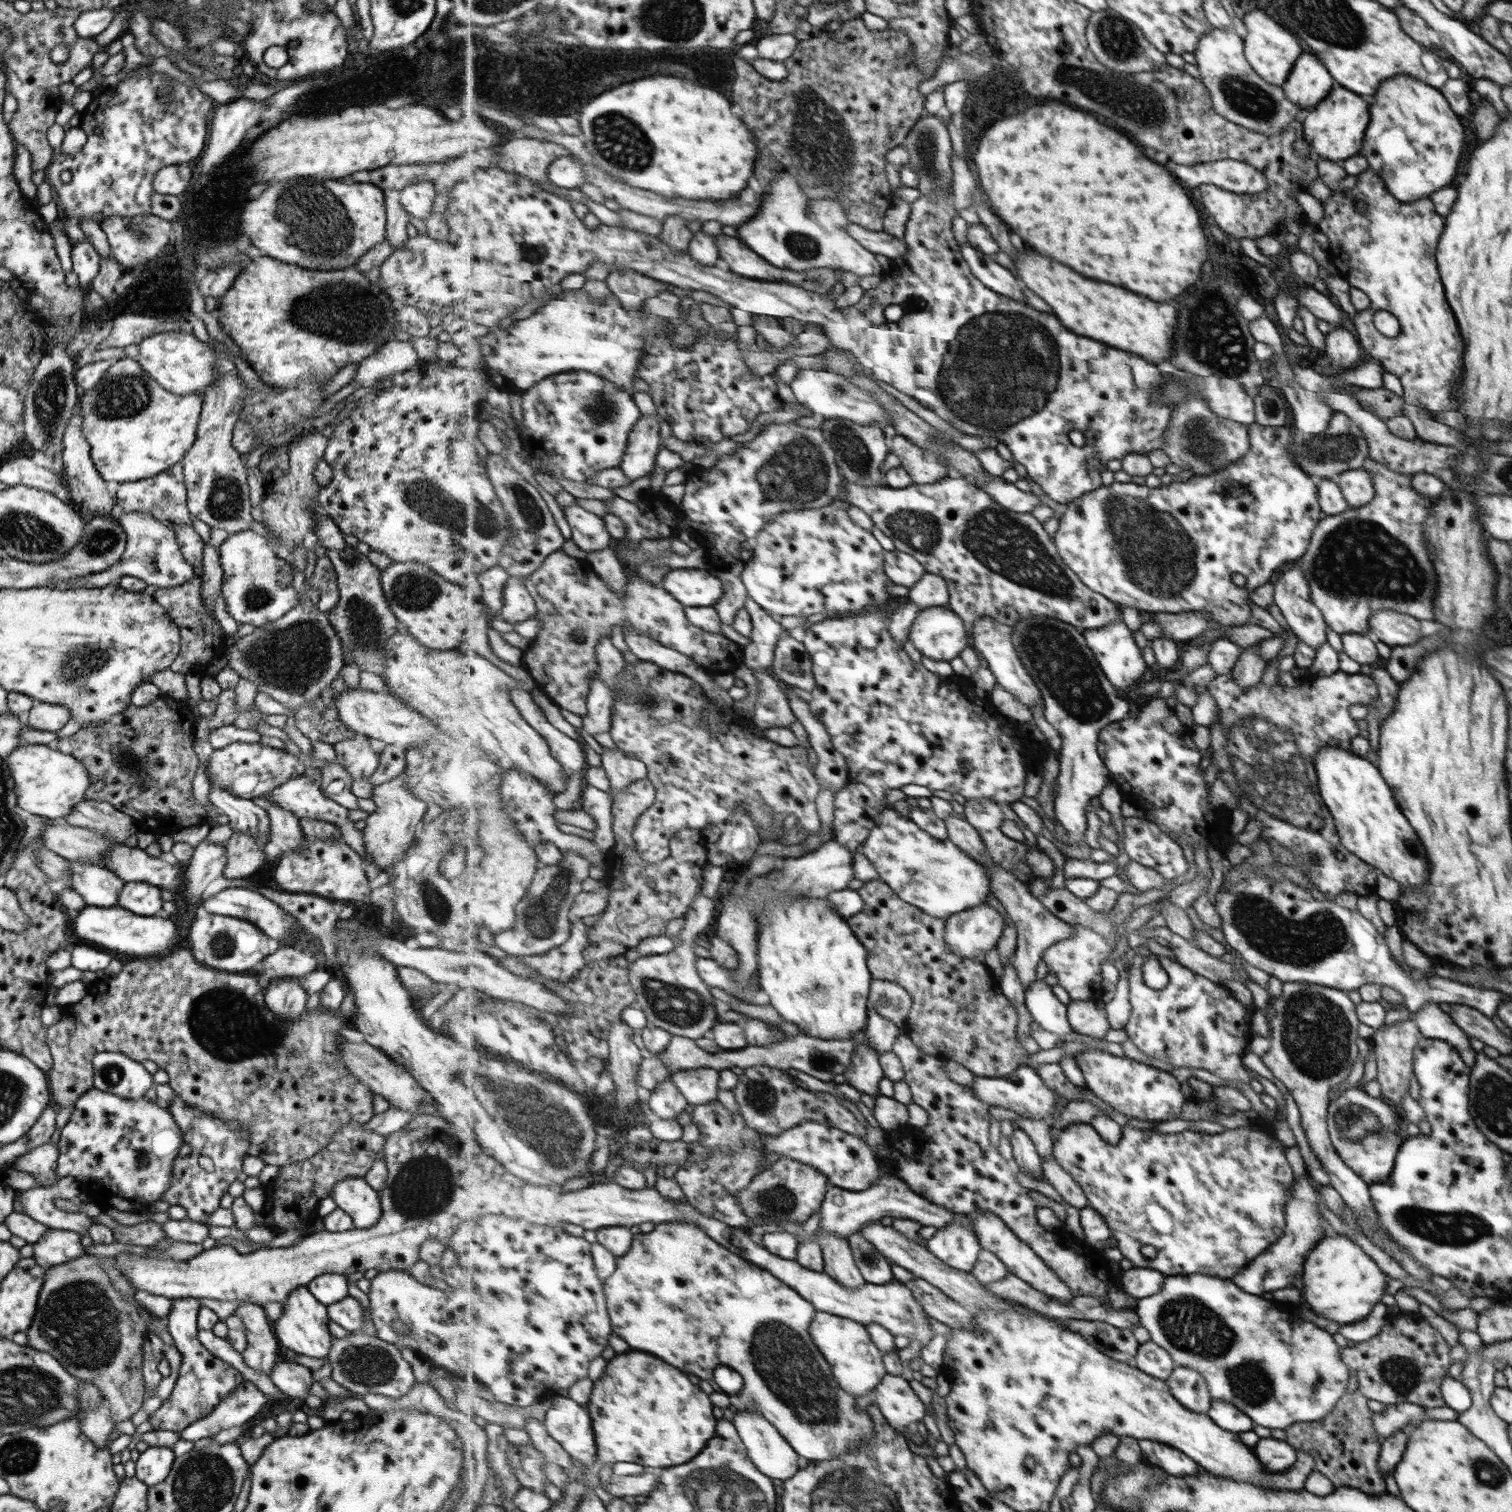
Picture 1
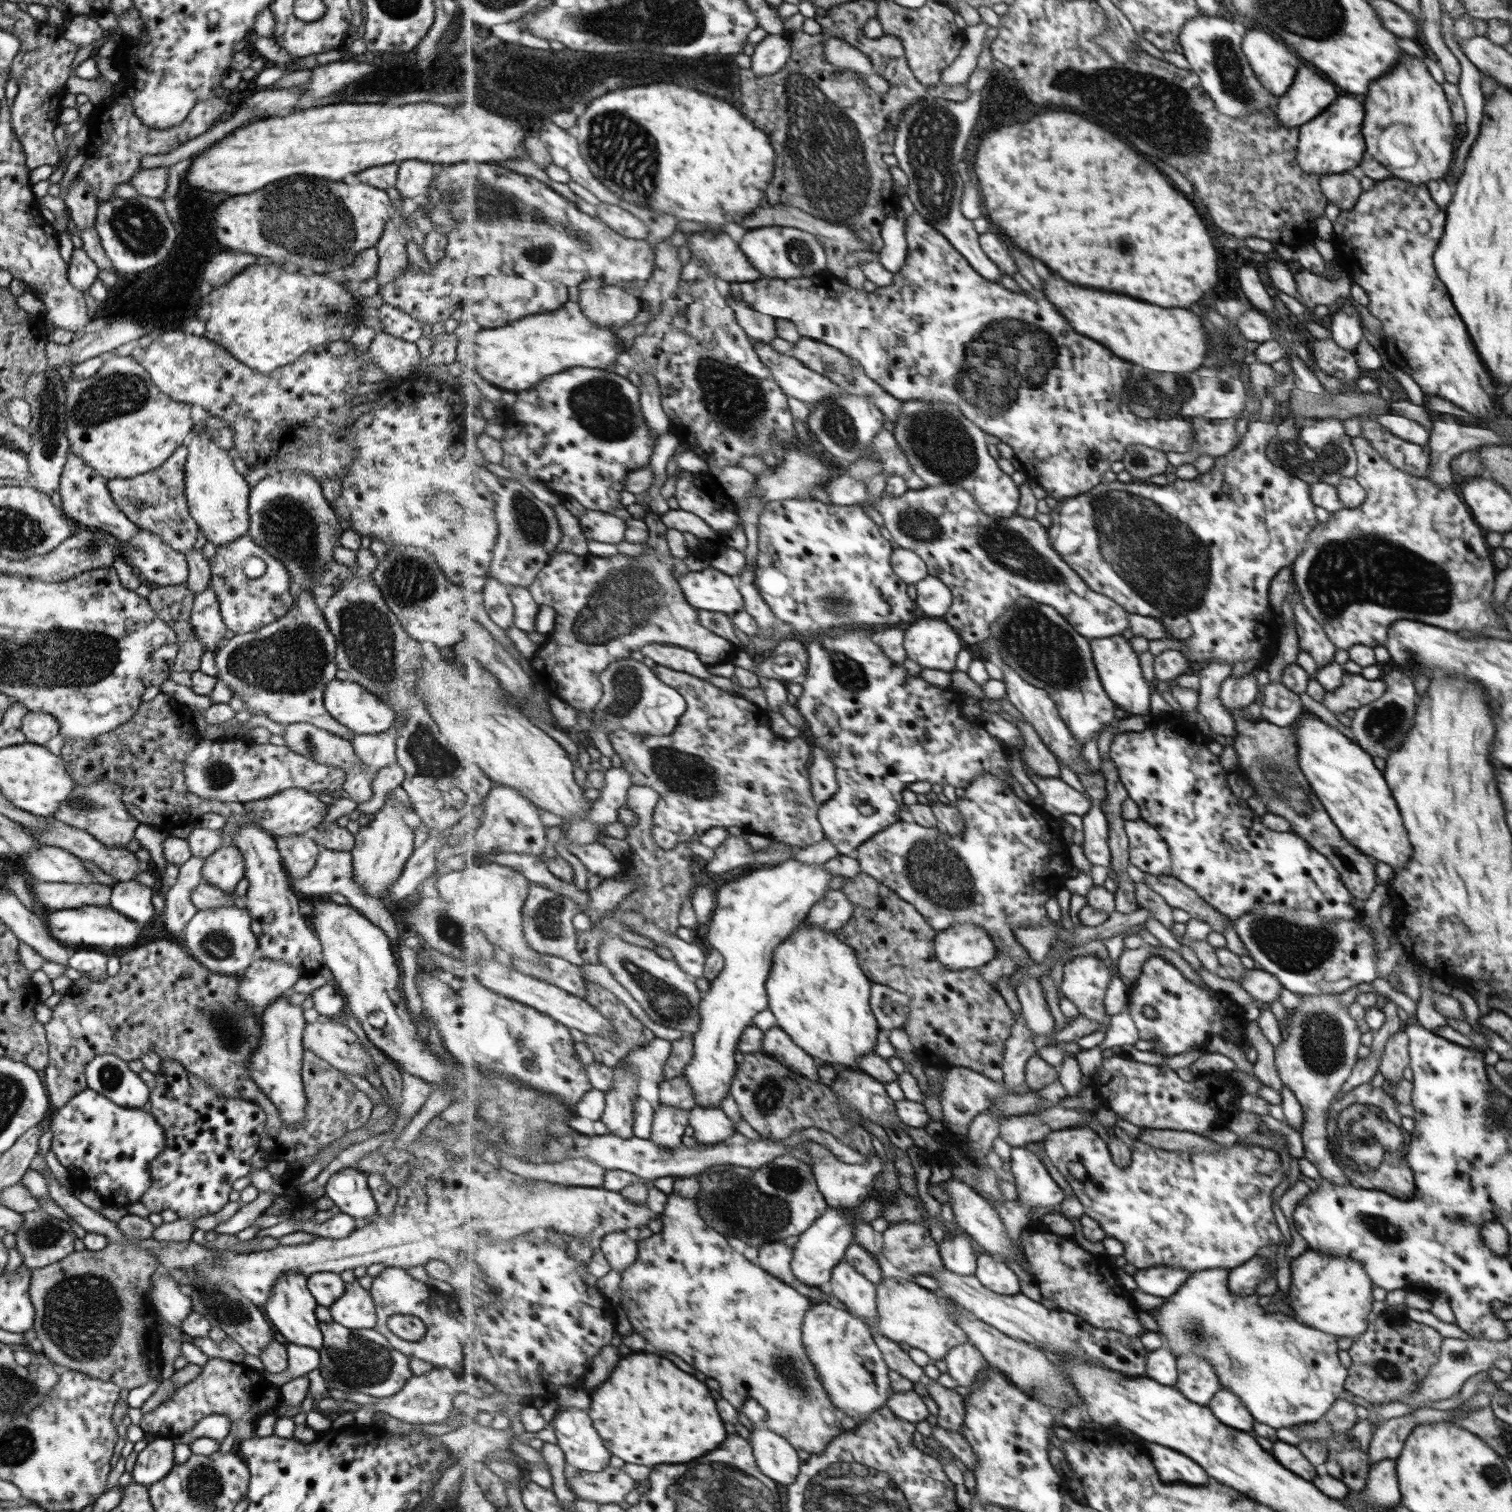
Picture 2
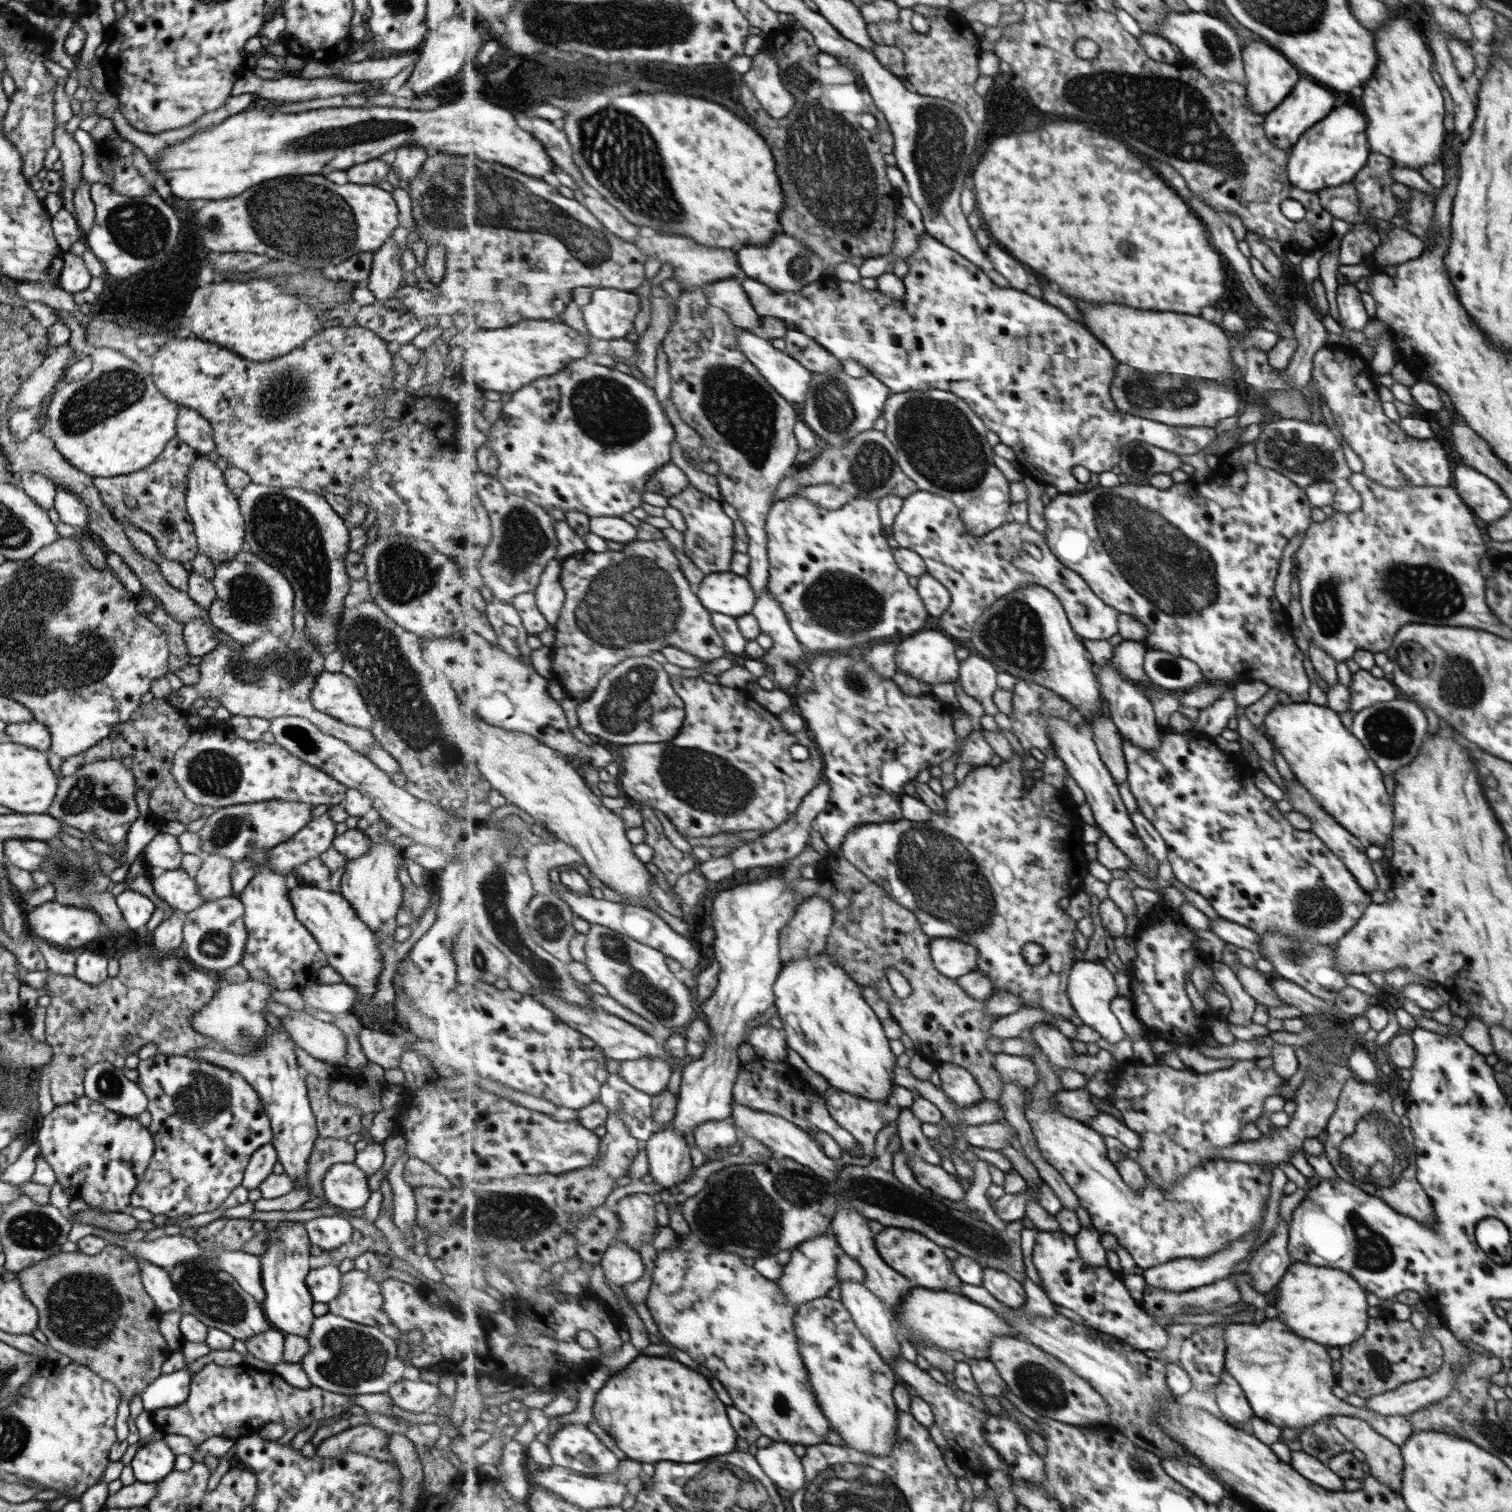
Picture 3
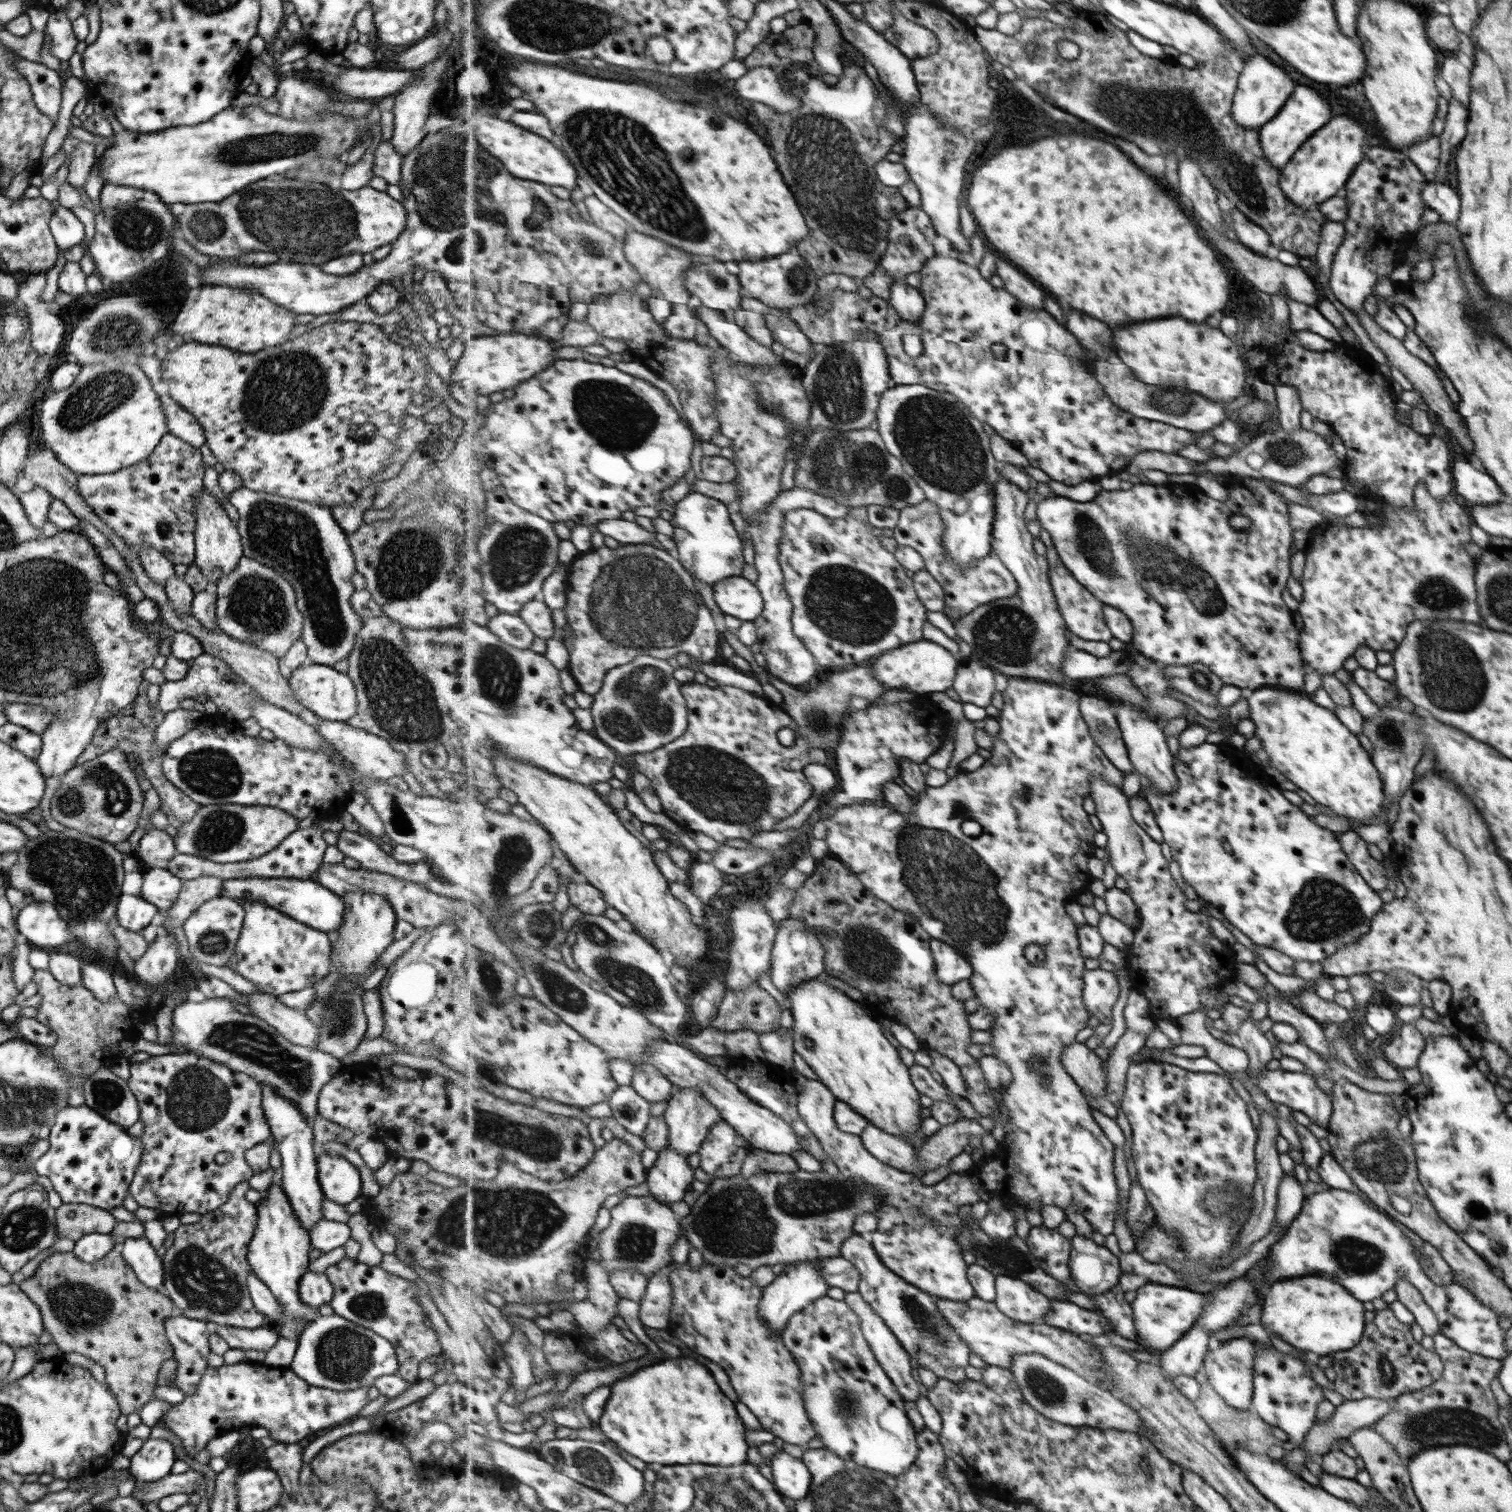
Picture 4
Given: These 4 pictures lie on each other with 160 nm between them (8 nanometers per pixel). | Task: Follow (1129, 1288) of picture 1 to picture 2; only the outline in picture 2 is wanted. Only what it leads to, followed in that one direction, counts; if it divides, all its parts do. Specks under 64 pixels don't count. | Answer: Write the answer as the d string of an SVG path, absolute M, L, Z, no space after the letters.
M1152 1266L1144 1269L1137 1269L1132 1277L1137 1289L1162 1299L1175 1295L1181 1284L1190 1276L1189 1272L1180 1268L1168 1266Z

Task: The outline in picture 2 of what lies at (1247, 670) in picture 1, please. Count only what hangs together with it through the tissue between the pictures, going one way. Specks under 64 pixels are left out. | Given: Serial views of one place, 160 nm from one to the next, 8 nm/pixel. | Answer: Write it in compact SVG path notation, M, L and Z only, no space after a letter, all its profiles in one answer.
M1254 669L1249 674L1235 678L1229 676L1220 684L1219 701L1227 713L1247 707L1258 694Z

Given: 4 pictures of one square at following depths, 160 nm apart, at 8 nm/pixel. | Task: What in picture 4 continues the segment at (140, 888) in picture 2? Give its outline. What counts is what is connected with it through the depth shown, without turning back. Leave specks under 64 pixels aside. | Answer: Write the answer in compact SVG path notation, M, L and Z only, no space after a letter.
M121 894L116 902L114 916L119 926L131 932L142 930L157 919L157 908L137 895Z

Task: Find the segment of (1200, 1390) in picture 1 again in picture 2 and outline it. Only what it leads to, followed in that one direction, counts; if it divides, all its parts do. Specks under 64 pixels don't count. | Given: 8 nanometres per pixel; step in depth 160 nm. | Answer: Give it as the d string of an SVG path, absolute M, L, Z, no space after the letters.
M1177 1355L1176 1369L1174 1387L1194 1403L1206 1405L1221 1387L1214 1368L1197 1355Z

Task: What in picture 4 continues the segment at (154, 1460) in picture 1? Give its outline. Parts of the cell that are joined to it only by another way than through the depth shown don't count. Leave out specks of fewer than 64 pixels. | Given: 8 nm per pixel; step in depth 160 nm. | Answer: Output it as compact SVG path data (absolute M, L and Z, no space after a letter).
M149 1438L131 1459L118 1453L110 1456L106 1464L115 1472L125 1469L134 1479L139 1478L144 1483L154 1482L170 1474L171 1464L176 1460L173 1449L172 1444L163 1438Z

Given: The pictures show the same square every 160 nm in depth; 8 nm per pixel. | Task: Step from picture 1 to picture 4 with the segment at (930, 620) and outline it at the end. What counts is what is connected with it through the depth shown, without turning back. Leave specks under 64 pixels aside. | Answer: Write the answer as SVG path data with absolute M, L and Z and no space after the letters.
M925 638L885 651L872 661L873 671L886 691L901 689L917 694L945 693L945 690L954 688L960 665L961 661L948 648Z

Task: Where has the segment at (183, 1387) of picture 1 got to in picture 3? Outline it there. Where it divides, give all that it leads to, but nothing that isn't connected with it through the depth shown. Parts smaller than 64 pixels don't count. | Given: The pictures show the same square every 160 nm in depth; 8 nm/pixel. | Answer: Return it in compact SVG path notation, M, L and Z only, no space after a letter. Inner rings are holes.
M133 1256L139 1267L140 1281L145 1293L151 1298L155 1308L162 1313L181 1312L179 1296L171 1286L168 1270L155 1266L140 1256ZM210 1362L190 1376L185 1402L154 1410L152 1421L154 1430L160 1434L177 1434L193 1443L201 1443L211 1436L223 1436L229 1440L247 1437L256 1434L260 1427L269 1422L281 1424L285 1431L298 1424L302 1431L314 1420L339 1416L353 1404L350 1395L327 1392L313 1385L306 1389L293 1387L276 1373L260 1371L251 1365L221 1366Z

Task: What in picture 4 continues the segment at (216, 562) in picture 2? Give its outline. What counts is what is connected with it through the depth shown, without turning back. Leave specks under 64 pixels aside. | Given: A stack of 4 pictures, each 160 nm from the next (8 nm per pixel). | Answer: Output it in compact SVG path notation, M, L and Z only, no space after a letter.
M241 555L237 566L216 582L215 616L218 628L227 636L256 646L281 658L302 629L294 590L272 568Z

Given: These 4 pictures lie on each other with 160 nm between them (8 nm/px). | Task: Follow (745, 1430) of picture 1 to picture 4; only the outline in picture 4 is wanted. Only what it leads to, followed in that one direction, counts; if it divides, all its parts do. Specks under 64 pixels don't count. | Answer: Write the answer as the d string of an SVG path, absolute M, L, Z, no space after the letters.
M780 1451L771 1460L773 1482L784 1496L796 1503L811 1494L813 1475L802 1460Z

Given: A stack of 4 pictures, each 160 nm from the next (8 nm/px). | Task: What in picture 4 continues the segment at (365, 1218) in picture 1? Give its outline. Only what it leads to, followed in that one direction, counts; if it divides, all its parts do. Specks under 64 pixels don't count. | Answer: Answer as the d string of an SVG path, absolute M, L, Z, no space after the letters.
M341 1156L316 1157L317 1179L322 1196L337 1205L347 1205L361 1197L357 1168Z

